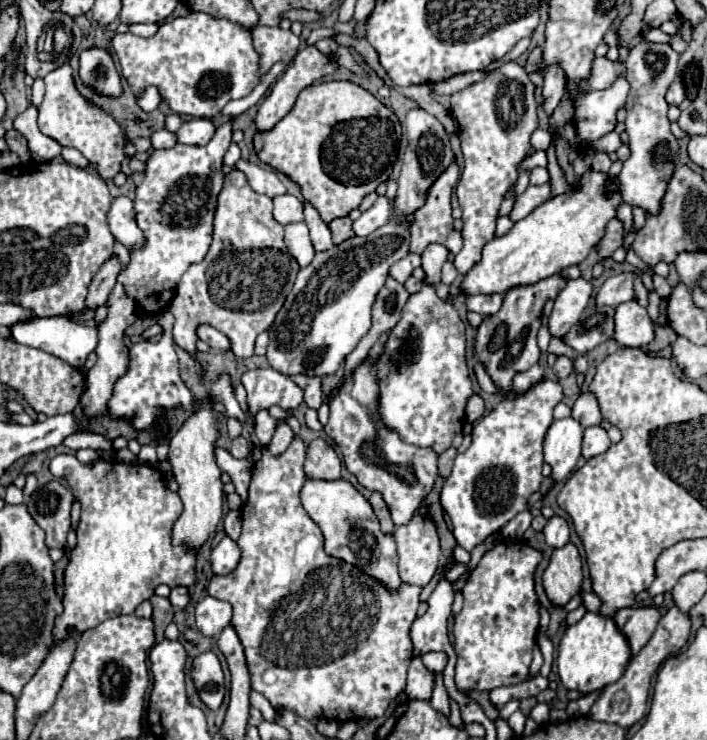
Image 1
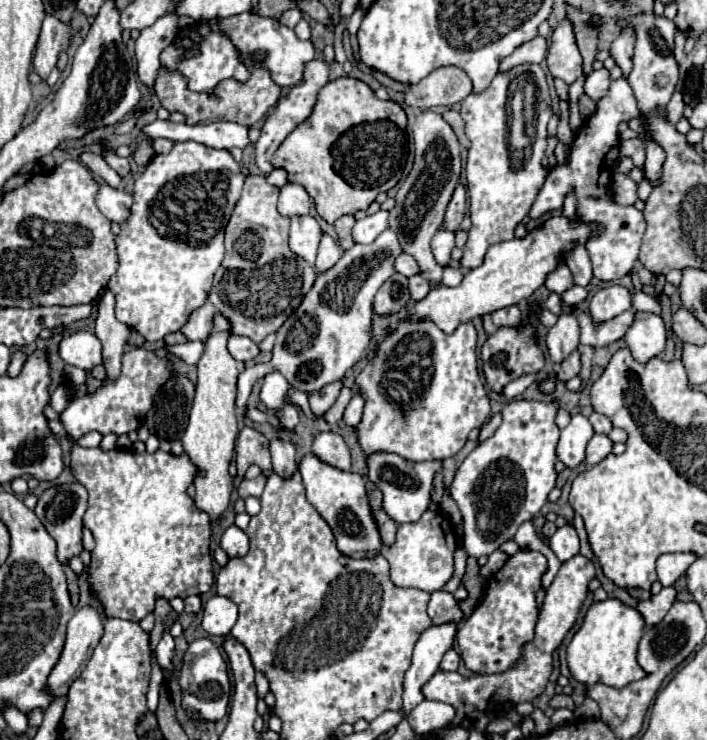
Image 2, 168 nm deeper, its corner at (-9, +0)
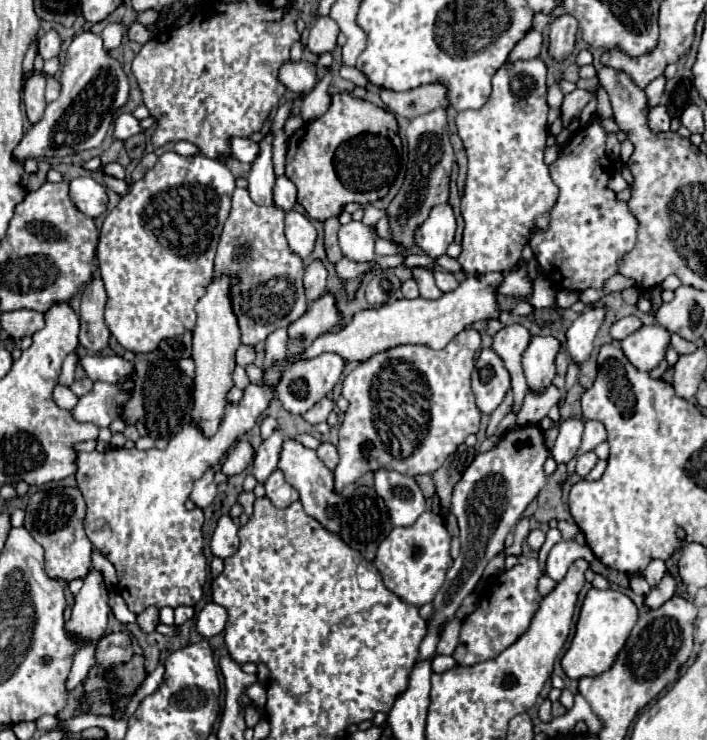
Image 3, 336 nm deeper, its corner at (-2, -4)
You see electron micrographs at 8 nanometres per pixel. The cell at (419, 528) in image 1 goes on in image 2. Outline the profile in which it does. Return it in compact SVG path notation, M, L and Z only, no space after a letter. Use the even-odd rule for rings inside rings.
M426 510L418 522L402 524L398 528L396 542L384 548L382 554L390 562L390 580L396 586L410 586L426 592L436 592L452 578L454 550L456 534L452 522L436 510Z

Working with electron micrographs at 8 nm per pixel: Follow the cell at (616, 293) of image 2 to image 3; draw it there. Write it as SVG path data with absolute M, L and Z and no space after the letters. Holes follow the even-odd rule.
M587 308L567 330L565 334L565 348L569 360L573 360L577 366L581 366L591 350L593 350L593 338L601 326L605 308Z

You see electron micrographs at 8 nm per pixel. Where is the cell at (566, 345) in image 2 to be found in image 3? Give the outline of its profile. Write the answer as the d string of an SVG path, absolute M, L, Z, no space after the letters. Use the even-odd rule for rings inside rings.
M533 336L531 344L521 356L521 366L527 378L529 390L543 394L551 380L555 378L555 354L559 350L559 340L553 336Z

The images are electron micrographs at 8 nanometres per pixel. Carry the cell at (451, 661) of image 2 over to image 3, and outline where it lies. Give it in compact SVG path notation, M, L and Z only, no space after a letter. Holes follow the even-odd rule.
M435 656L433 662L431 662L431 668L433 672L447 672L455 666L457 662L453 660L453 656Z

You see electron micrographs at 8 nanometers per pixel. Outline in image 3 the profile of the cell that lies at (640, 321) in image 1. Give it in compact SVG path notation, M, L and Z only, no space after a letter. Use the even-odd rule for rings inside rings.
M643 326L621 342L627 360L641 372L651 372L665 360L671 334L661 326Z

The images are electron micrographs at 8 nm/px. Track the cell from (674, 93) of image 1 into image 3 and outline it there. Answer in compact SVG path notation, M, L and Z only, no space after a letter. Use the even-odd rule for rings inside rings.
M657 106L657 108L649 110L647 122L649 122L649 128L651 128L653 132L669 132L669 122L671 122L671 118L669 118L665 106Z

